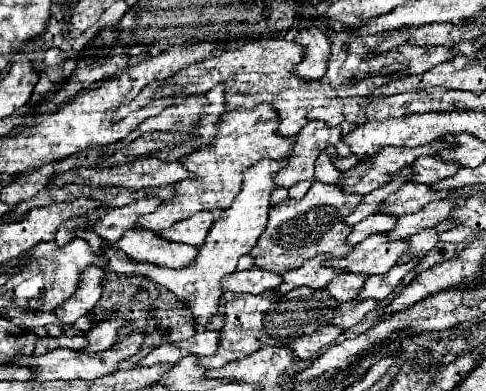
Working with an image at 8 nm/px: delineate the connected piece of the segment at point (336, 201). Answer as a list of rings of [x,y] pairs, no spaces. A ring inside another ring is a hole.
[[[313,182],[309,192],[301,200],[287,198],[287,200],[275,204],[269,212],[269,222],[267,222],[265,232],[259,236],[259,242],[251,250],[255,266],[275,272],[275,274],[283,274],[283,272],[299,268],[305,260],[319,256],[319,254],[329,254],[329,256],[337,256],[337,258],[345,256],[347,252],[333,250],[335,246],[339,246],[339,242],[327,244],[323,240],[321,246],[317,246],[317,242],[327,234],[329,226],[333,226],[335,222],[341,222],[341,218],[345,218],[351,210],[355,210],[355,206],[359,202],[361,202],[361,196],[349,196],[333,184]]]

